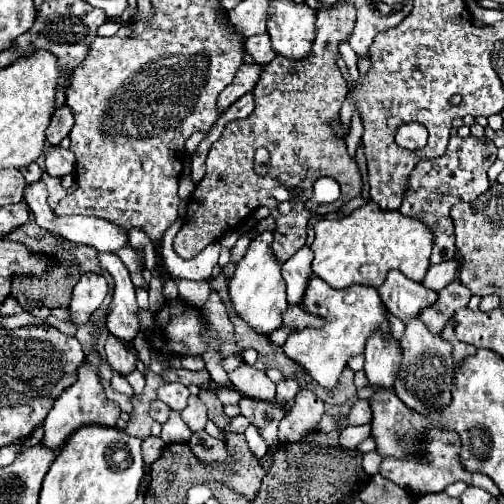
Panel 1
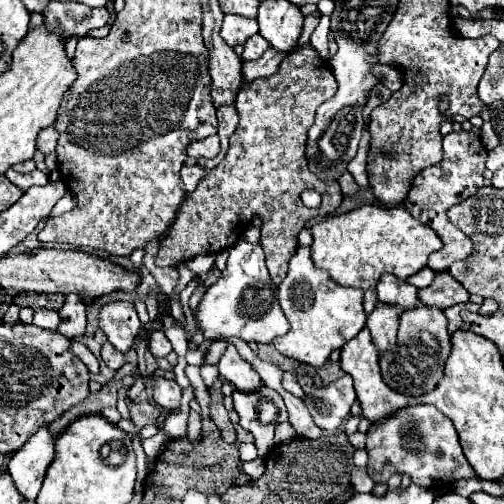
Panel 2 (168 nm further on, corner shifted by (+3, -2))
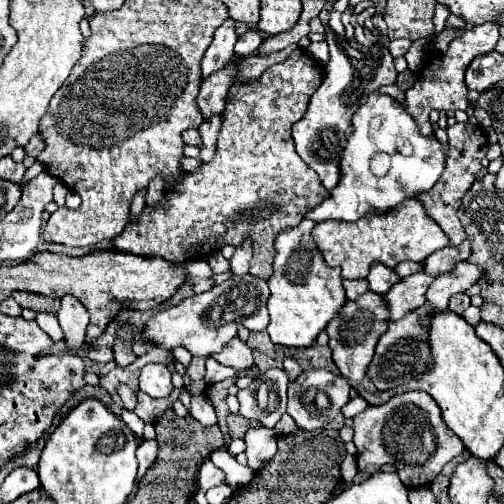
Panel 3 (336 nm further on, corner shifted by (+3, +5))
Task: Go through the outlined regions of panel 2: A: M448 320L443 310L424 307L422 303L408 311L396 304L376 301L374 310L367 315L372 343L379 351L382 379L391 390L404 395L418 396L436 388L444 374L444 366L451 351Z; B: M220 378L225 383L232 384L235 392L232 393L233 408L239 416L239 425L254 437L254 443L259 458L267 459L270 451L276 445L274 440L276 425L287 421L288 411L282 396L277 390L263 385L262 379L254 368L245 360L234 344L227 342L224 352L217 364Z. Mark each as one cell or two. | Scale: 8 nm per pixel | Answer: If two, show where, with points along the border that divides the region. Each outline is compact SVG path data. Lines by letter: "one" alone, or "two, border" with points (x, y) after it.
A: two, border (403, 311), (399, 316), (395, 344), (379, 355)
B: two, border (262, 385), (254, 391), (235, 390)

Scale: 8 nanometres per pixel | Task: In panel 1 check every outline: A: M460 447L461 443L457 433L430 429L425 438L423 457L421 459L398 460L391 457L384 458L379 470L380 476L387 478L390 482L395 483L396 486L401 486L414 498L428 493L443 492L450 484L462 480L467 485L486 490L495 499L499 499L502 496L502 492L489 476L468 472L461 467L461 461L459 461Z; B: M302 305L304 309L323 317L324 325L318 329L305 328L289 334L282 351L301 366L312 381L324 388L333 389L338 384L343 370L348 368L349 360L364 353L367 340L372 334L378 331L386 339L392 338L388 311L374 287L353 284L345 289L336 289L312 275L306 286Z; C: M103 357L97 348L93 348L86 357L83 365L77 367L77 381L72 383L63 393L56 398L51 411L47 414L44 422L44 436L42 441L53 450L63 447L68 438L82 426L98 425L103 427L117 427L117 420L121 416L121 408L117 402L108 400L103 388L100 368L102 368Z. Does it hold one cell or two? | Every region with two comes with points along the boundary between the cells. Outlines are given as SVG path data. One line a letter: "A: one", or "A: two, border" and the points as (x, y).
A: one
B: one
C: one

